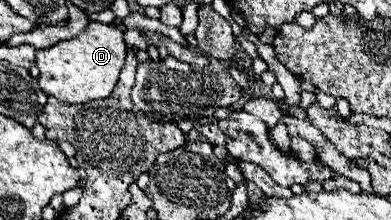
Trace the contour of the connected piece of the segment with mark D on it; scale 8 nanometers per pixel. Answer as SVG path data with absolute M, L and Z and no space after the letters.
M90 23L80 35L36 51L40 89L64 103L88 103L94 99L106 99L116 87L118 75L124 67L126 45L122 35L124 33L114 25Z

